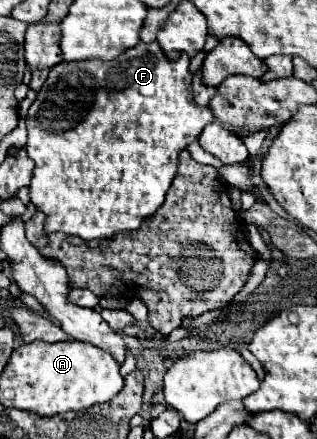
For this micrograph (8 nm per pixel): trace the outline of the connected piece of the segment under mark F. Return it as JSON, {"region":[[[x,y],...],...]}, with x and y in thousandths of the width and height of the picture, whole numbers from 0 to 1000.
{"region":[[[492,96],[479,100],[435,100],[410,114],[391,114],[360,141],[196,141],[158,159],[151,182],[139,187],[132,205],[120,210],[107,237],[88,251],[82,264],[82,292],[88,292],[88,328],[82,328],[82,351],[107,369],[101,387],[101,415],[95,415],[95,456],[114,469],[114,478],[139,483],[139,533],[164,528],[196,528],[215,538],[252,538],[265,547],[353,547],[379,528],[410,528],[442,519],[448,501],[473,497],[486,478],[498,478],[517,460],[524,433],[536,428],[549,396],[562,387],[562,351],[625,314],[625,305],[644,296],[650,282],[675,278],[675,264],[662,260],[662,246],[637,246],[606,228],[606,169],[593,159],[599,132],[574,123],[555,141],[536,141],[505,105]]]}

